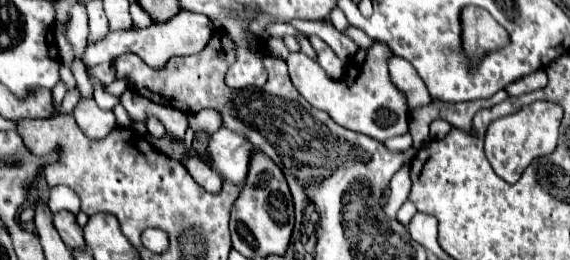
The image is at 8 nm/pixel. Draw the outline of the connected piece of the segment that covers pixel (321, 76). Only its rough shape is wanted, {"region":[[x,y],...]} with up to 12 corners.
{"region":[[383,43],[359,49],[345,79],[291,53],[293,85],[337,125],[383,143],[409,131]]}

